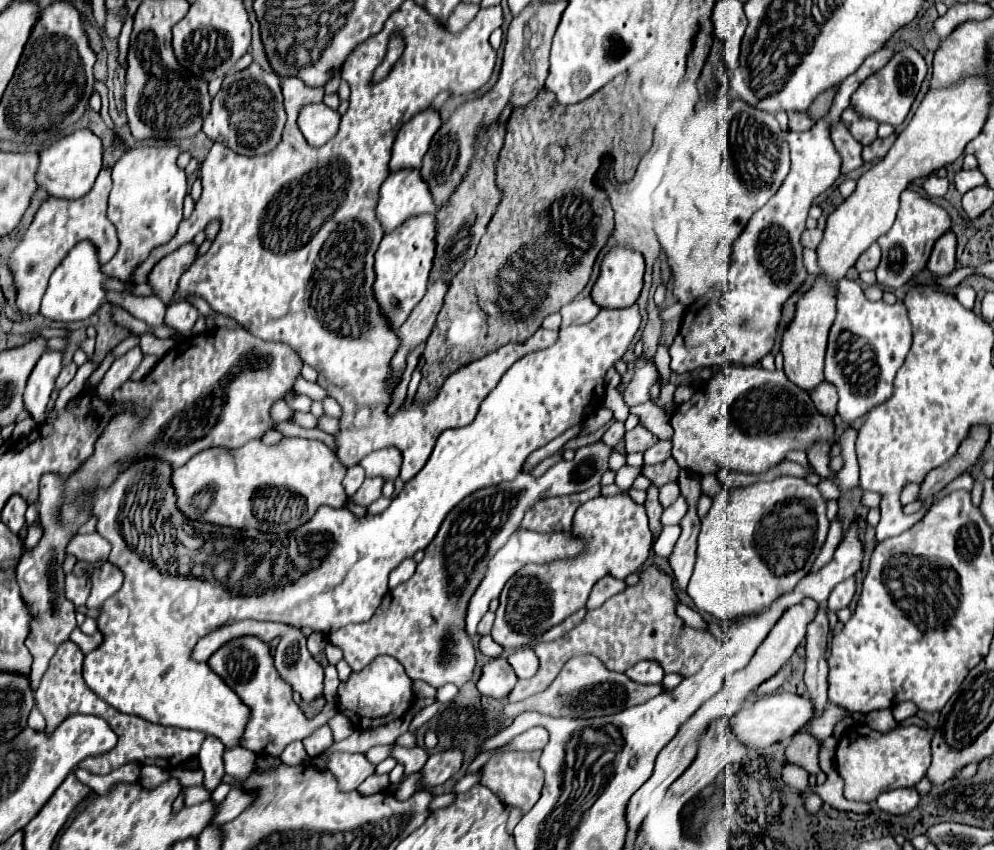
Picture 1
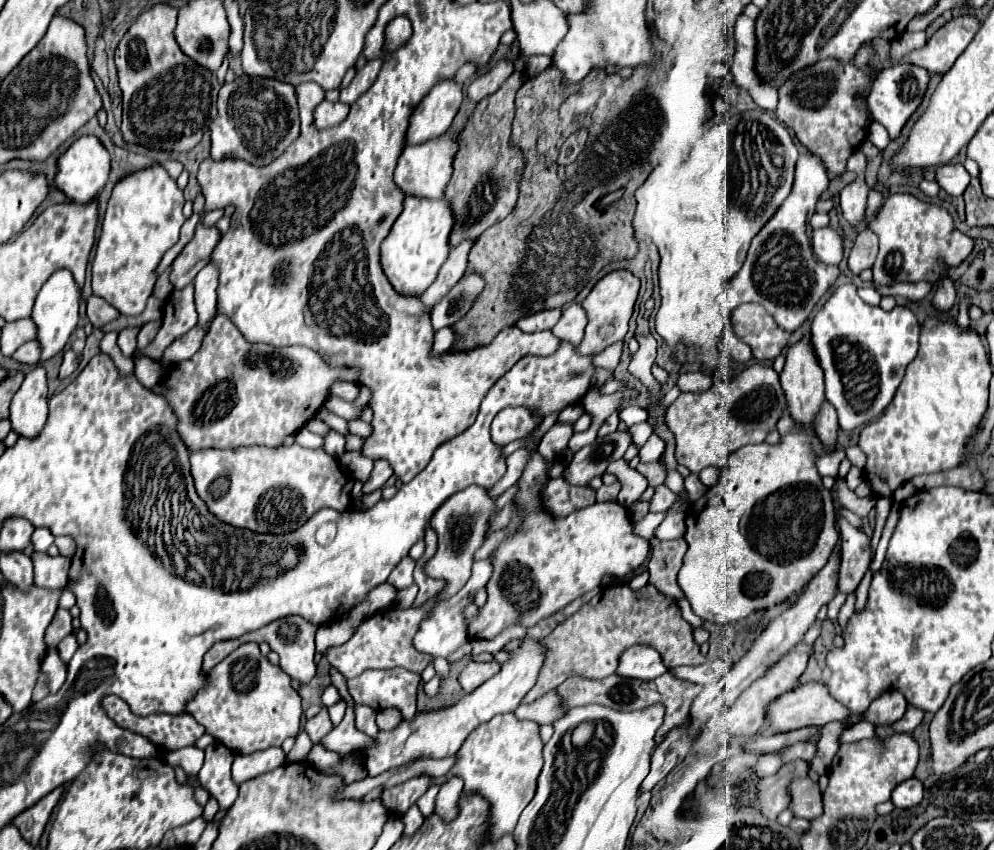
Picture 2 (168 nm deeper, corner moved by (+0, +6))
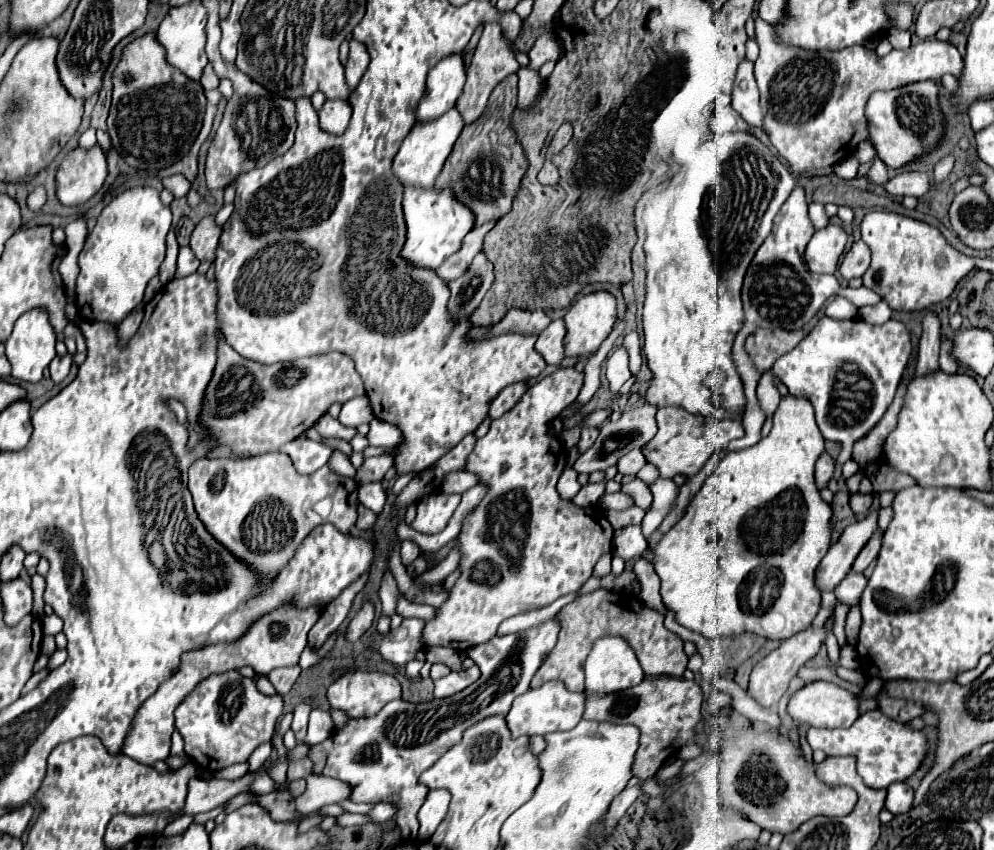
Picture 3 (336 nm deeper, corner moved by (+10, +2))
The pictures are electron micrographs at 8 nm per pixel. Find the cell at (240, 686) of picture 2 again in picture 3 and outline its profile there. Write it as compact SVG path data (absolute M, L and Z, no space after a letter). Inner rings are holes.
M230 670L226 674L210 676L206 678L186 700L176 708L176 730L184 738L184 752L188 758L206 772L218 772L232 764L246 762L248 756L256 746L262 742L270 742L276 724L282 716L282 698L280 696L264 696L258 692L254 680L242 678L236 670Z

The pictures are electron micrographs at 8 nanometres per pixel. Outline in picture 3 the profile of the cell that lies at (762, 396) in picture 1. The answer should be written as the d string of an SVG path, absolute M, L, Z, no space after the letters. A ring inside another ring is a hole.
M660 408L656 414L658 434L646 444L646 462L654 464L662 478L672 478L676 474L694 476L704 462L714 454L722 452L726 444L734 438L742 438L742 420L710 420L710 424L702 424L698 416L690 416L680 408Z

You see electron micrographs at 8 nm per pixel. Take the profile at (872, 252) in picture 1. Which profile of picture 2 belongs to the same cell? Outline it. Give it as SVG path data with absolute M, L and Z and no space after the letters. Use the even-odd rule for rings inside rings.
M864 230L862 234L858 234L858 238L854 242L854 248L848 258L848 266L854 274L860 274L862 270L872 268L876 256L878 256L876 234L872 230Z

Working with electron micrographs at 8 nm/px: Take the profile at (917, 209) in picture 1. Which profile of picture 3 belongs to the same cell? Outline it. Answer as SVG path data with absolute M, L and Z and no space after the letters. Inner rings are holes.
M888 210L868 212L860 230L862 240L872 250L872 264L862 276L864 286L874 290L892 310L898 312L920 312L928 310L932 304L944 302L970 272L970 262L974 260L960 254L956 248L954 252L946 252L948 242L938 228Z

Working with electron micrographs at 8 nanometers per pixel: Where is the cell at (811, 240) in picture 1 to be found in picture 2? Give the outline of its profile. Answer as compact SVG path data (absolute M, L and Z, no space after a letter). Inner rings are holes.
M820 228L812 232L814 254L824 264L838 264L842 260L842 238L832 228Z

